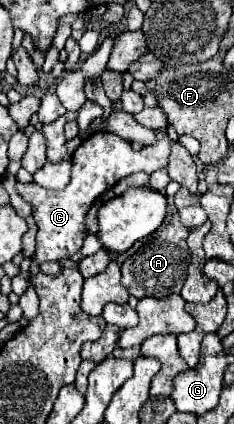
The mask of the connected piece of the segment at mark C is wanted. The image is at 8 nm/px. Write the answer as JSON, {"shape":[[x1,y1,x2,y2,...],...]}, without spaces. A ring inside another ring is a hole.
{"shape":[[166,128,156,130,158,140,150,146,144,146,142,150,134,150,128,140,108,134,108,132,96,132,88,136,78,150,72,154,72,178,70,184,64,190,42,190,38,184,22,184,18,182,16,188,20,196,32,206,32,216,38,224,38,236,36,236,36,262,42,264,46,260,64,260,76,254,82,248,84,242,84,218,92,206,92,202,108,188,118,184,122,178,146,172,152,174,160,168,168,166,168,154,170,154,170,136]]}

